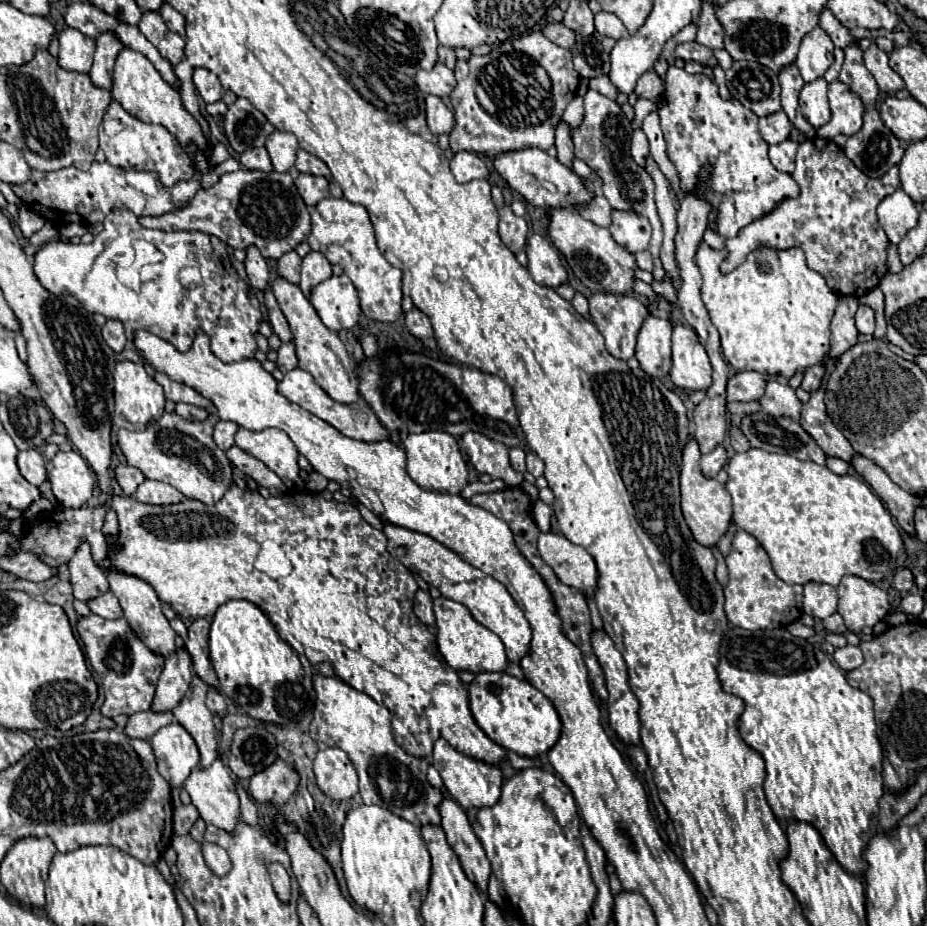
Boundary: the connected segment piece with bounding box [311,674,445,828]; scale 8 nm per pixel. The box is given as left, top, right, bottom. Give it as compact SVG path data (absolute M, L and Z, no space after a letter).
M315 674L313 684L317 700L311 722L311 738L325 746L337 746L349 754L359 774L359 792L363 802L383 806L417 828L427 824L441 826L439 804L445 800L445 794L427 782L427 764L395 744L391 712L339 678Z

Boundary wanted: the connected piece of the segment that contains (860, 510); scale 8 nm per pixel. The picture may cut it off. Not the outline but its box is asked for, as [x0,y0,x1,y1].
[725,448,907,586]

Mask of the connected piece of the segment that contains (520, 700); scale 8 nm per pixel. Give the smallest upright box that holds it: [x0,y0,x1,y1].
[469,672,561,758]

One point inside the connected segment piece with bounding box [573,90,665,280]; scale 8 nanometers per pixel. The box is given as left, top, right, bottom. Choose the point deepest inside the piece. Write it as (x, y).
(603, 140)

